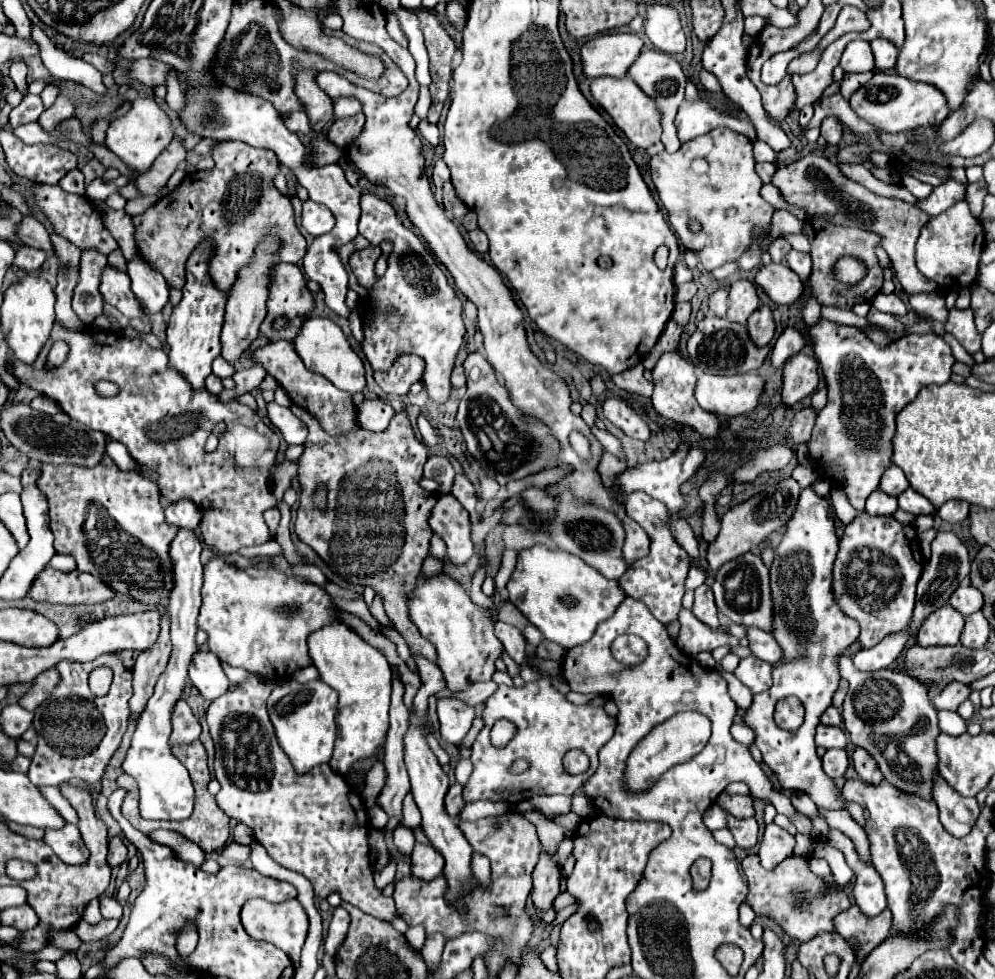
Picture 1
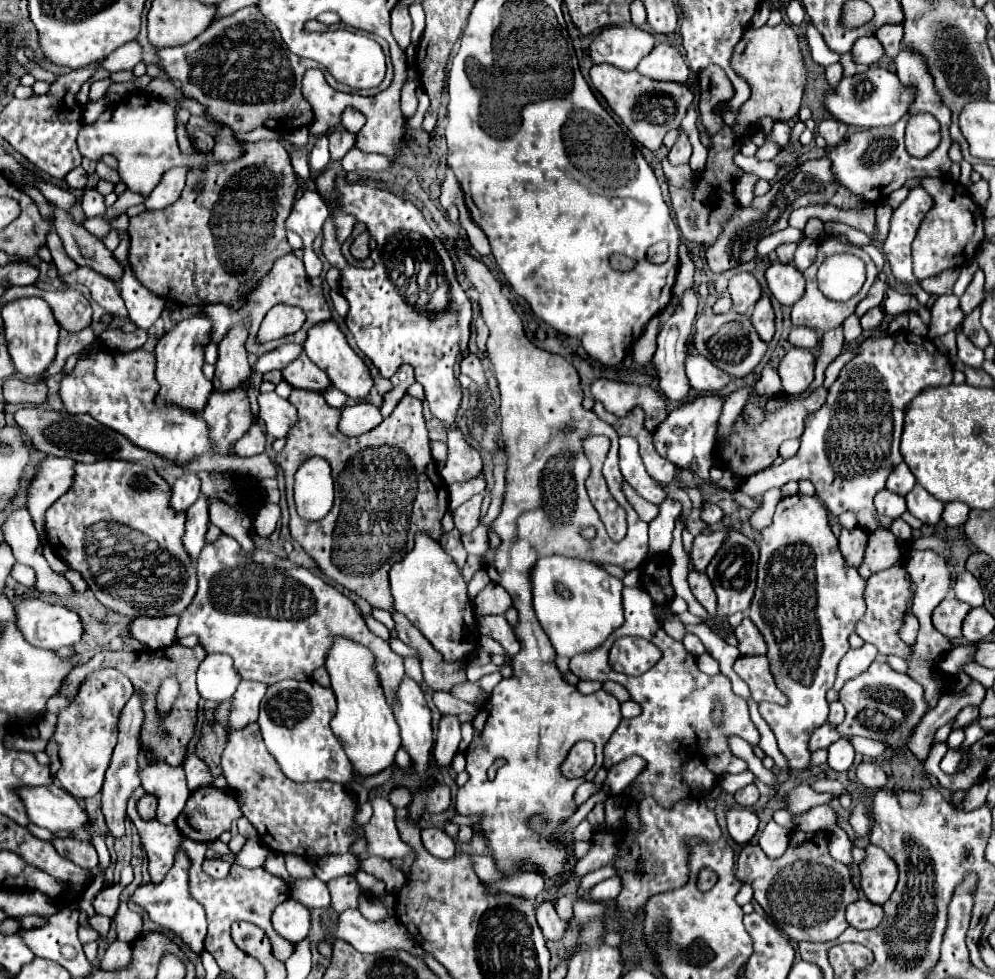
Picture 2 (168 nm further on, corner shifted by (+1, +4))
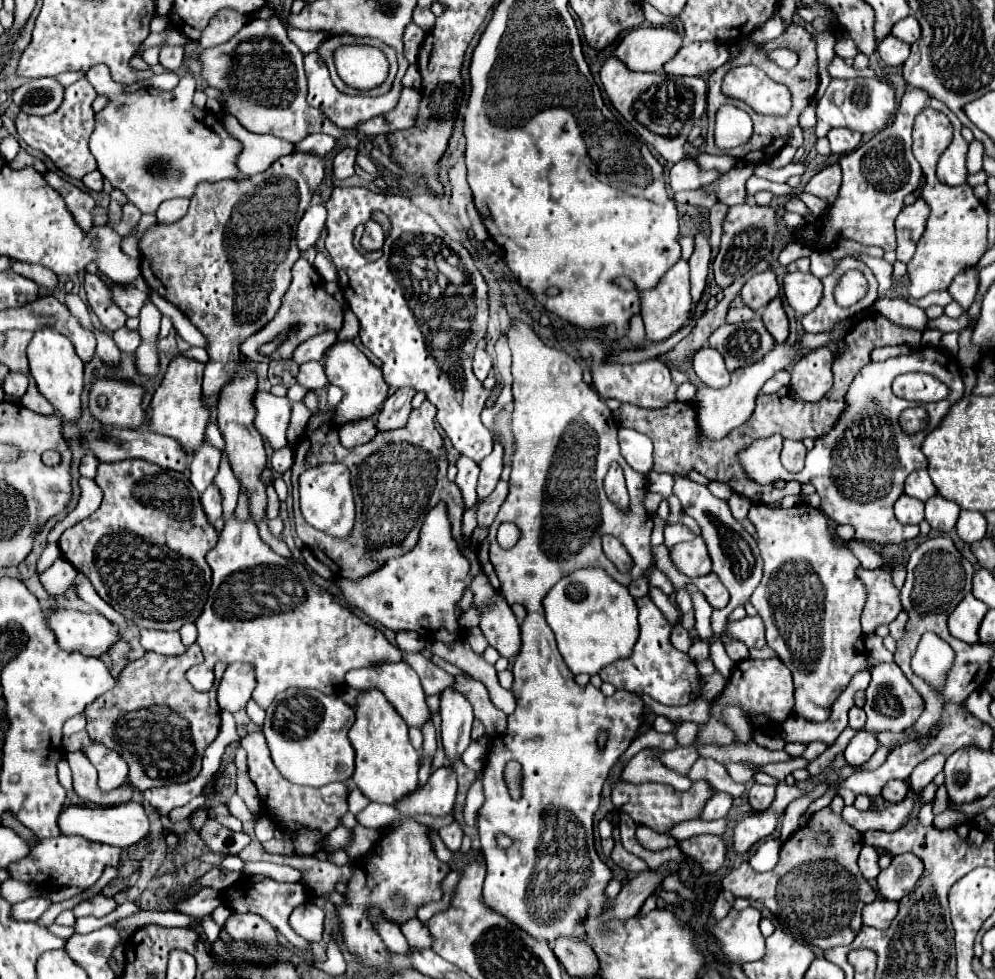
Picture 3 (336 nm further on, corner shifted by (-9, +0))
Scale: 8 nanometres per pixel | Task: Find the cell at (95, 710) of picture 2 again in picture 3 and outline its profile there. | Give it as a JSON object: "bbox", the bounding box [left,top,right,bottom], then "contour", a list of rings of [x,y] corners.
{"bbox":[81,743,129,791],"contour":[[[91,743],[89,747],[85,747],[81,751],[99,773],[101,791],[111,791],[111,789],[117,789],[119,785],[123,785],[129,769],[119,753],[107,749],[105,745],[99,745],[99,743]]]}

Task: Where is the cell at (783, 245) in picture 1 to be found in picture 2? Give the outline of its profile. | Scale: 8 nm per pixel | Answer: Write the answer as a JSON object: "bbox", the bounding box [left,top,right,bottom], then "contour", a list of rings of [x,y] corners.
{"bbox":[777,243,797,265],"contour":[[[787,243],[787,245],[781,245],[777,247],[777,255],[779,255],[779,261],[789,265],[793,263],[793,255],[795,255],[795,249],[797,249],[797,243]]]}

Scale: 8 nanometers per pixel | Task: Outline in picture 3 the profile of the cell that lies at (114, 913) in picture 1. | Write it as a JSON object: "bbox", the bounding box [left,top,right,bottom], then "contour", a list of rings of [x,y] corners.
{"bbox":[73,895,117,917],"contour":[[[95,895],[89,901],[77,905],[73,909],[75,917],[83,917],[83,915],[93,915],[93,917],[105,917],[111,911],[117,909],[117,901],[113,897],[103,897],[103,895]]]}

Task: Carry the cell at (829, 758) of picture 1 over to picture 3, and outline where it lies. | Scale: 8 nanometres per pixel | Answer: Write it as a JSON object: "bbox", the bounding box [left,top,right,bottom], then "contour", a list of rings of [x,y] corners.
{"bbox":[845,731,879,767],"contour":[[[861,731],[861,733],[857,733],[857,735],[851,739],[851,743],[847,745],[847,749],[845,749],[845,759],[847,759],[847,763],[849,763],[851,767],[859,767],[859,765],[863,765],[863,763],[869,761],[869,757],[877,751],[877,747],[879,747],[879,743],[877,743],[875,735]]]}

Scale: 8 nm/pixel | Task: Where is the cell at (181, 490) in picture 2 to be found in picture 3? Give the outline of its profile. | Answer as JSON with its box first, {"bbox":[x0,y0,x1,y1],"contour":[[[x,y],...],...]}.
{"bbox":[189,443,219,495],"contour":[[[203,443],[203,447],[195,453],[193,463],[189,467],[189,471],[191,471],[189,481],[193,483],[193,487],[197,489],[199,495],[211,485],[211,481],[217,473],[217,467],[219,467],[219,451],[211,449],[211,445]]]}

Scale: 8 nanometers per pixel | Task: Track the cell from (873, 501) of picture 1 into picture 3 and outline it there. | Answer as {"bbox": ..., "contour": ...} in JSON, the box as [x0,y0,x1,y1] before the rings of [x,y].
{"bbox":[895,495,923,523],"contour":[[[901,495],[895,503],[895,517],[901,523],[921,523],[923,521],[923,503],[919,499]]]}

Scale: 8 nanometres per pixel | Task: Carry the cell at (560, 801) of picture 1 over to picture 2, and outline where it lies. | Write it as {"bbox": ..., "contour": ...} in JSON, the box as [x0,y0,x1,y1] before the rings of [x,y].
{"bbox":[575,781,597,805],"contour":[[[593,781],[579,785],[579,787],[577,787],[577,791],[575,791],[575,801],[577,801],[577,805],[585,803],[585,801],[595,793],[595,791],[597,791],[597,785],[595,785]]]}

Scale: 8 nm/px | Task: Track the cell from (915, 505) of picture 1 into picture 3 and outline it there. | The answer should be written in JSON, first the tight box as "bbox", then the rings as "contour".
{"bbox":[925,495,959,533],"contour":[[[941,495],[931,497],[929,501],[925,501],[925,521],[941,533],[949,533],[959,517],[959,505],[951,503],[947,499],[943,499]]]}

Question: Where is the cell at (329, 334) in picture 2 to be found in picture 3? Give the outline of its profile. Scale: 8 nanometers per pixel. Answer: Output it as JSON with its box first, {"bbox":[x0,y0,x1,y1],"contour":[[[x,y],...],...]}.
{"bbox":[325,341,387,425],"contour":[[[337,341],[335,345],[331,345],[325,353],[325,373],[329,377],[331,385],[337,385],[343,389],[343,399],[337,405],[337,413],[335,413],[335,423],[343,425],[347,421],[359,421],[359,419],[367,419],[373,417],[377,413],[377,409],[383,405],[383,401],[387,399],[387,383],[383,381],[381,369],[375,367],[355,345],[353,341]]]}

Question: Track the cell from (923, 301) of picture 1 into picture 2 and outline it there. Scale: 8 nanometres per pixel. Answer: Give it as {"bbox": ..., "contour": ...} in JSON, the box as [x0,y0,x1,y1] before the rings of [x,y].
{"bbox":[883,187,933,305],"contour":[[[921,187],[911,189],[909,195],[907,195],[907,199],[893,211],[889,237],[887,237],[885,245],[883,245],[883,253],[885,253],[885,259],[887,259],[889,265],[891,265],[893,275],[897,277],[897,281],[899,281],[909,293],[913,293],[913,295],[917,297],[917,301],[919,301],[921,305],[927,305],[929,293],[921,289],[921,285],[917,283],[917,279],[915,279],[915,275],[913,275],[913,267],[911,267],[911,243],[913,243],[913,239],[915,239],[915,233],[917,233],[917,229],[919,229],[919,225],[921,225],[925,213],[931,209],[931,205],[933,205],[933,199],[929,197],[929,193],[927,193],[925,189],[921,189]]]}

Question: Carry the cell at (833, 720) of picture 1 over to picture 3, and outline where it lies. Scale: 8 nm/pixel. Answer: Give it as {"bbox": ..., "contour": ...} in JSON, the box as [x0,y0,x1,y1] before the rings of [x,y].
{"bbox":[849,707,865,729],"contour":[[[851,707],[851,709],[849,709],[849,727],[853,727],[853,729],[863,729],[863,725],[865,725],[865,713],[863,713],[863,709]]]}

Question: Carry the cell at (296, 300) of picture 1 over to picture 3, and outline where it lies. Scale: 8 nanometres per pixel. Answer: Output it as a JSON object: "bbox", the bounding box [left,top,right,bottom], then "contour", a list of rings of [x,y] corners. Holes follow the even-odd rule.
{"bbox":[239,257,343,363],"contour":[[[303,257],[293,265],[293,281],[289,291],[283,295],[281,299],[281,307],[277,311],[277,315],[257,333],[249,335],[241,345],[239,351],[243,353],[243,357],[247,357],[247,361],[253,363],[261,363],[261,361],[277,361],[277,359],[291,359],[291,353],[297,349],[299,343],[303,343],[305,339],[325,333],[325,331],[341,331],[343,327],[343,307],[335,301],[333,295],[329,295],[325,291],[325,281],[323,277],[315,271],[315,267],[311,263],[307,263]],[[289,325],[299,325],[299,331],[295,331],[295,335],[291,337],[291,341],[285,341],[285,347],[279,347],[271,357],[263,357],[259,355],[259,345],[263,345],[265,341],[269,341],[271,337],[275,337],[277,333],[281,333],[283,329],[287,329]]]}

